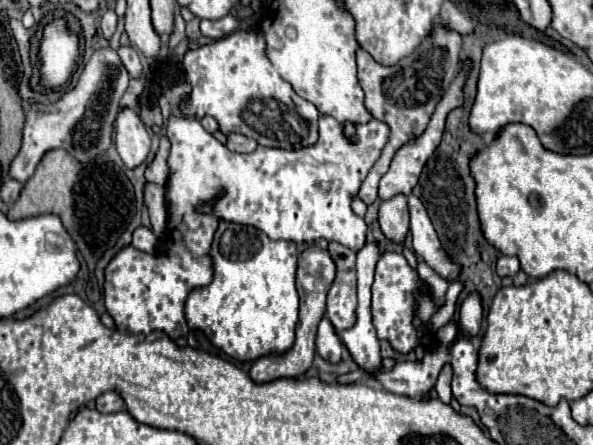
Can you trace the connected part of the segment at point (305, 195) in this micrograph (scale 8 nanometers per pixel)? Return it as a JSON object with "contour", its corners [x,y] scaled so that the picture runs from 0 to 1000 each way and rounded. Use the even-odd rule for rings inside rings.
{"contour":[[[288,261],[282,270],[278,301],[288,319],[288,346],[282,355],[285,404],[278,418],[282,512],[275,530],[268,535],[265,562],[258,571],[238,566],[218,548],[218,553],[207,553],[177,602],[177,638],[174,638],[177,692],[194,719],[201,746],[251,751],[258,742],[272,742],[292,764],[298,764],[302,755],[315,755],[319,737],[315,737],[315,719],[309,706],[309,688],[325,647],[349,643],[359,629],[359,584],[352,575],[352,562],[356,562],[359,526],[373,494],[444,512],[444,521],[457,539],[487,539],[487,544],[497,544],[501,553],[528,548],[548,535],[551,544],[572,544],[599,566],[612,557],[619,503],[612,499],[612,490],[595,481],[592,449],[595,440],[602,440],[612,400],[619,396],[626,373],[636,364],[656,310],[656,288],[646,274],[636,274],[629,265],[616,283],[602,283],[602,319],[592,324],[578,301],[578,283],[565,265],[541,261],[538,265],[538,315],[531,328],[508,333],[508,337],[474,337],[474,333],[433,328],[420,346],[390,342],[359,301],[346,297],[339,274],[322,261],[315,265]],[[535,400],[558,404],[558,427],[551,436],[545,436],[531,418]],[[349,454],[359,454],[356,472],[332,476],[332,467]]]}

